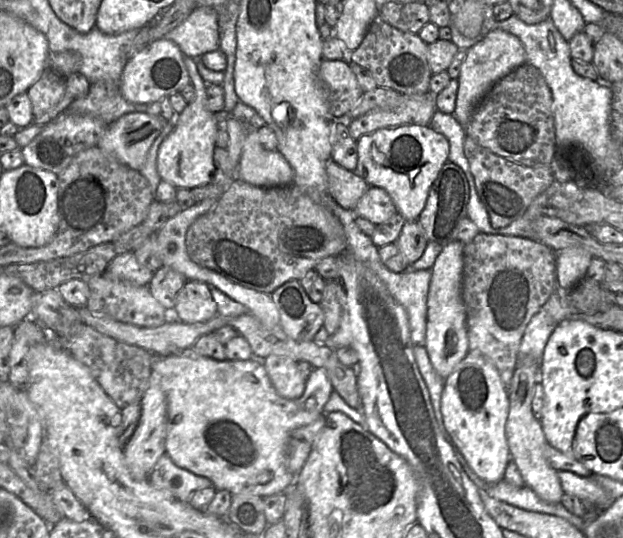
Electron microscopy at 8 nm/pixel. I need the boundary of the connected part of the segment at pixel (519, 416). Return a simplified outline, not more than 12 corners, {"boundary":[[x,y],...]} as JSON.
{"boundary":[[518,353],[506,435],[525,484],[544,501],[565,492],[532,412],[538,362]]}

